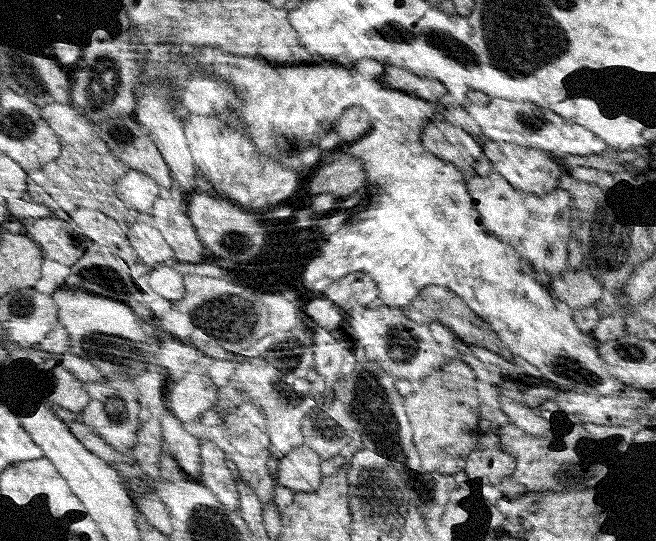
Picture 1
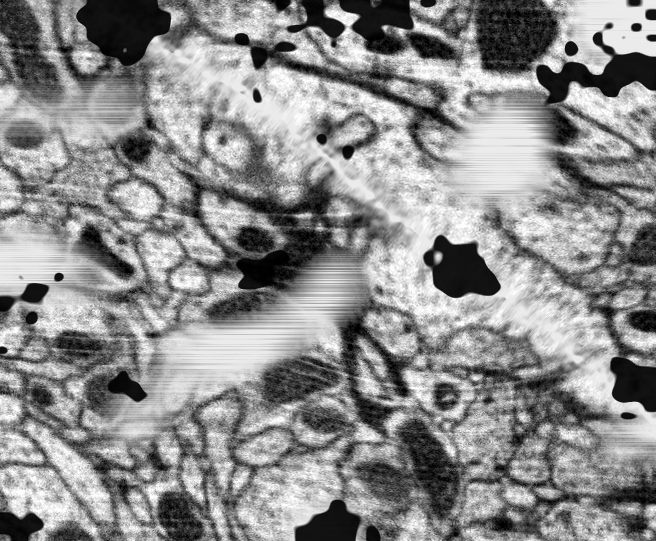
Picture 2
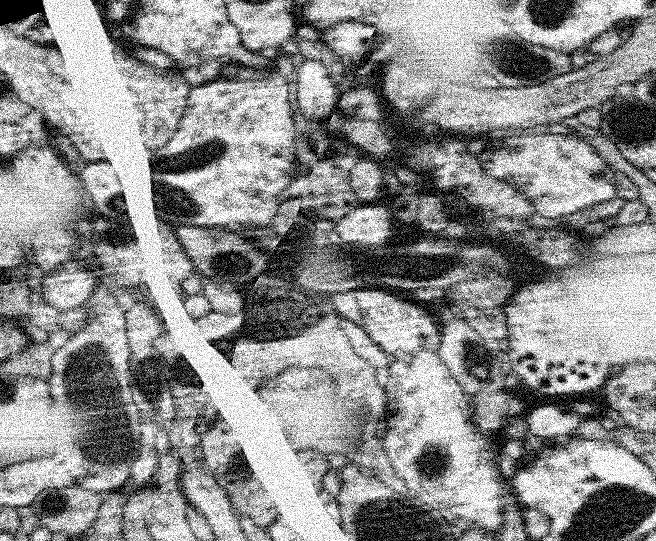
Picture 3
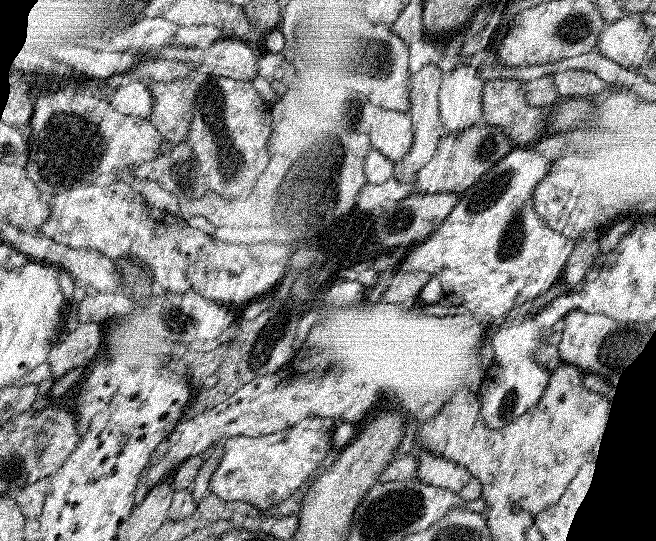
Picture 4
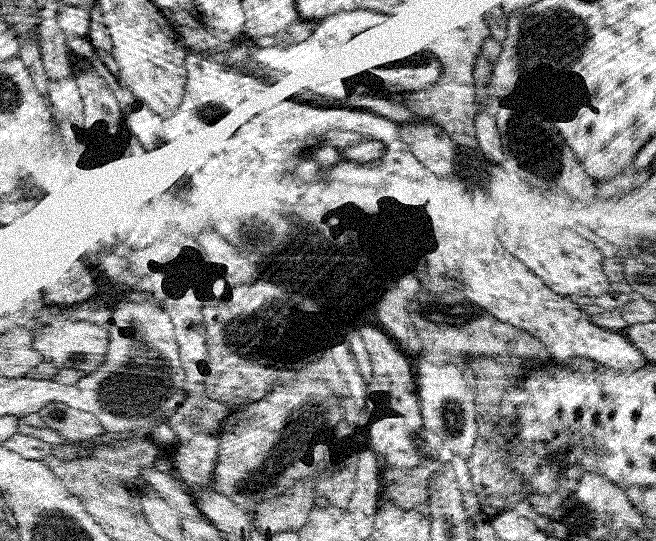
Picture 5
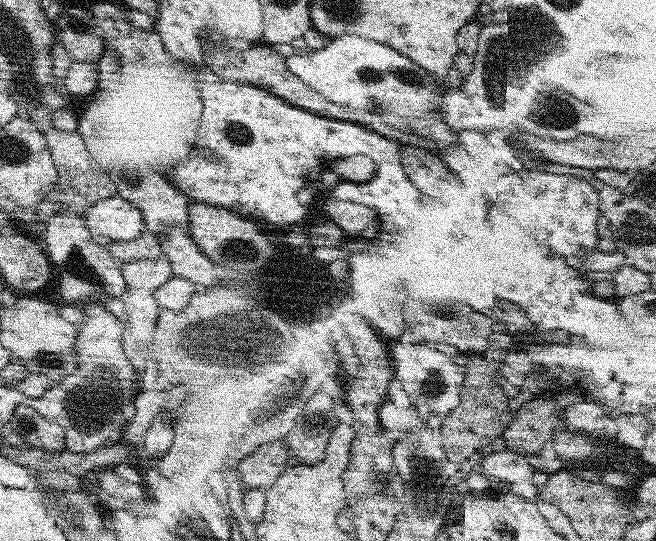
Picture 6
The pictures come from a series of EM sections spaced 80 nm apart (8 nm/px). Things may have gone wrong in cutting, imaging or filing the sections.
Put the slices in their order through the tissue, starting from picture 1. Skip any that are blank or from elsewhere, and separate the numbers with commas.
1, 2, 6, 5, 4, 3

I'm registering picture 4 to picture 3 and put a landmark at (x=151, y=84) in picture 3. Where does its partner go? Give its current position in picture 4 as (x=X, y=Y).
(x=599, y=212)

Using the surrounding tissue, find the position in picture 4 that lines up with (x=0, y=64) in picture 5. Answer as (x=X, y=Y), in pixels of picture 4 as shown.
(x=593, y=30)

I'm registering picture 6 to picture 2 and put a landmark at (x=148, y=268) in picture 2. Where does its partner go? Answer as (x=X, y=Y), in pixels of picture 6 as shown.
(x=132, y=285)

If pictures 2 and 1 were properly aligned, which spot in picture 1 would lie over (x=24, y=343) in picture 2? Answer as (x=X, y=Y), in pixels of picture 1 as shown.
(x=42, y=337)

